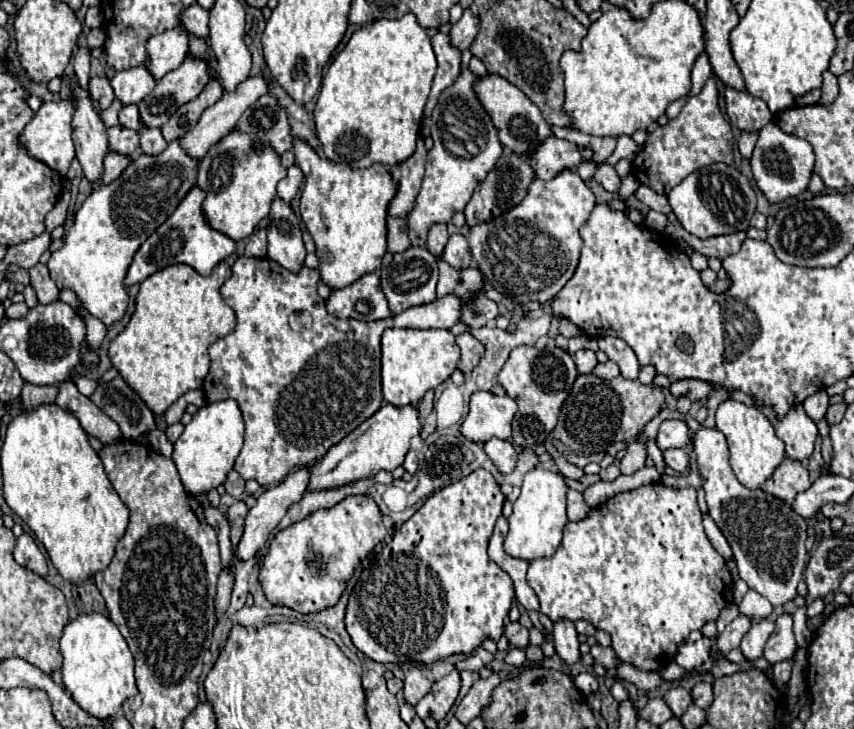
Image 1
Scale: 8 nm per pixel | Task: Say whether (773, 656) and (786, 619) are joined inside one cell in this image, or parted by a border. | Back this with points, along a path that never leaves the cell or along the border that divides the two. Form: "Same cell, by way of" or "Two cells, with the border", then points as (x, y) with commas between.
Same cell, by way of (785, 641)

